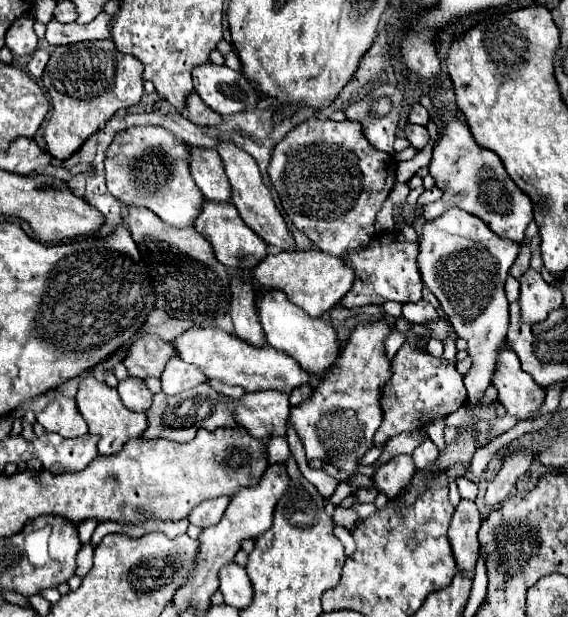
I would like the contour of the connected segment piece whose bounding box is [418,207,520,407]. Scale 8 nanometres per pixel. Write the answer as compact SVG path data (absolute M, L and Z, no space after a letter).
M454 207L422 227L420 247L418 263L424 285L428 285L440 301L444 315L450 317L458 337L468 341L472 367L464 375L464 387L468 391L466 405L482 407L484 391L494 377L498 353L506 345L508 299L504 293L504 281L518 255L520 243L498 237L484 225L484 221Z

